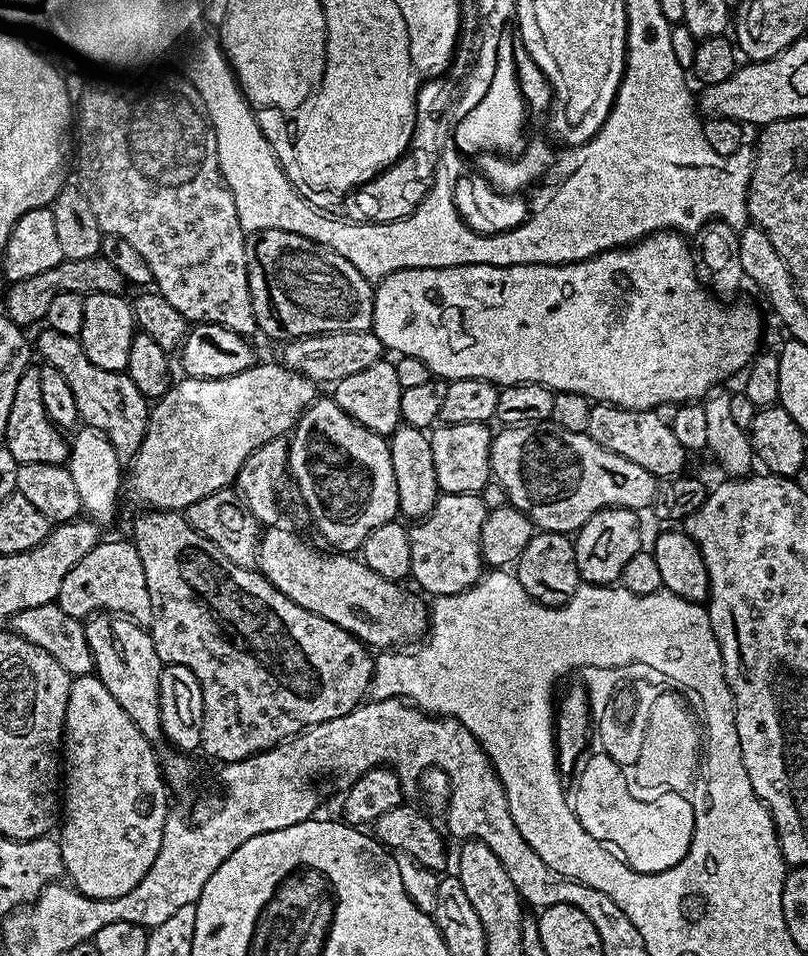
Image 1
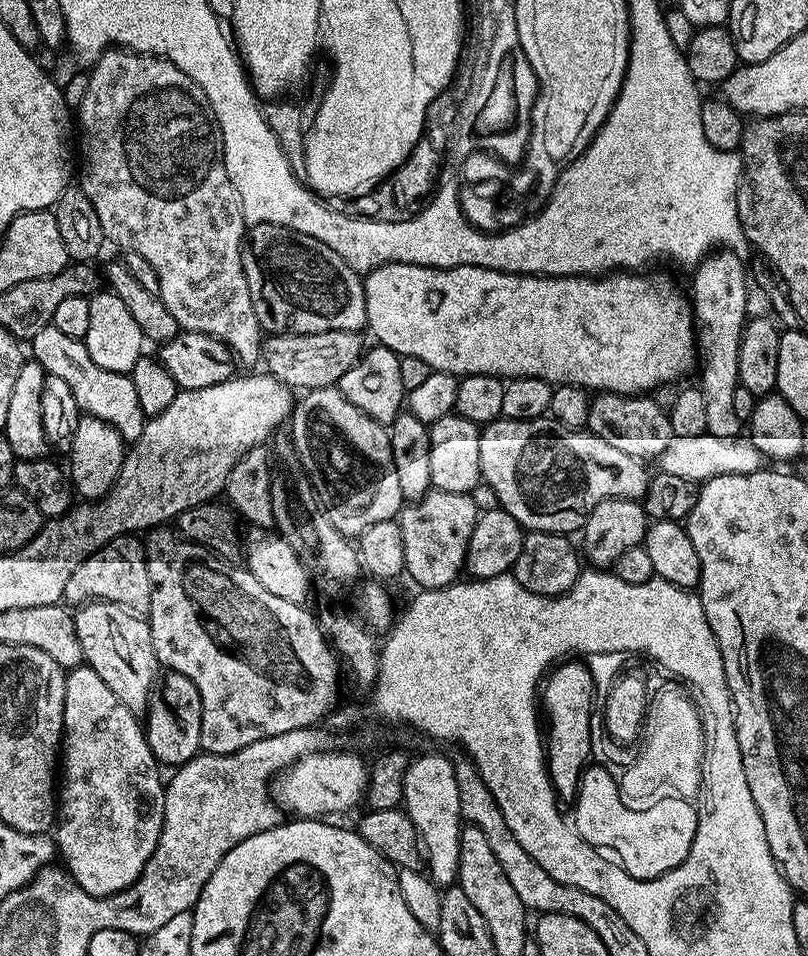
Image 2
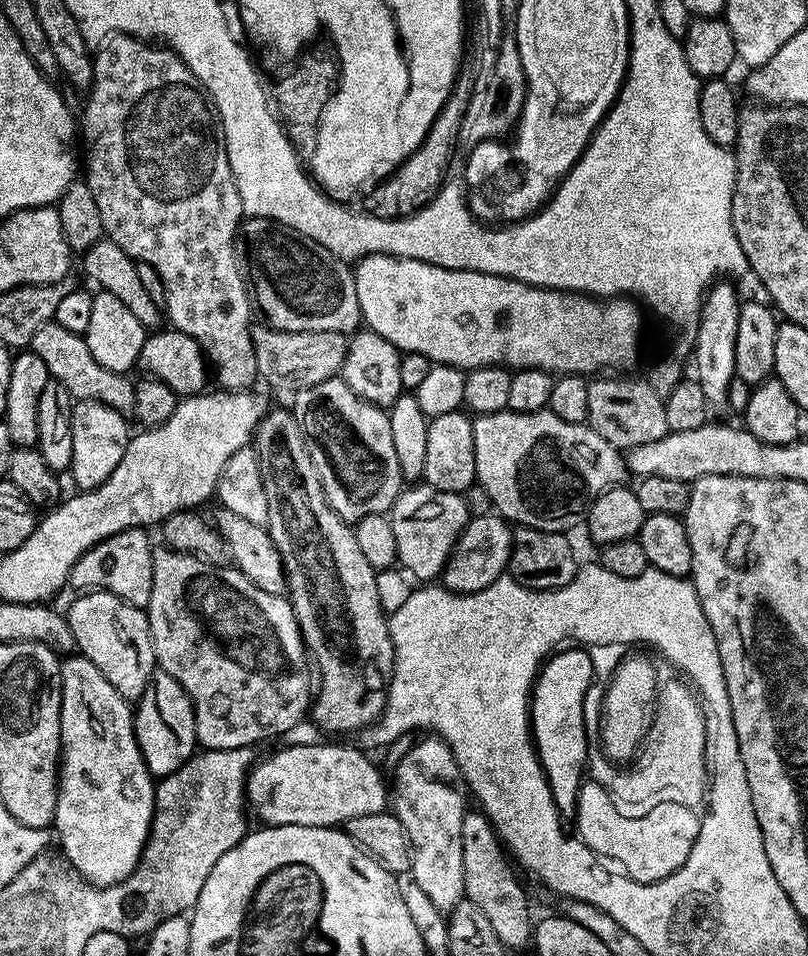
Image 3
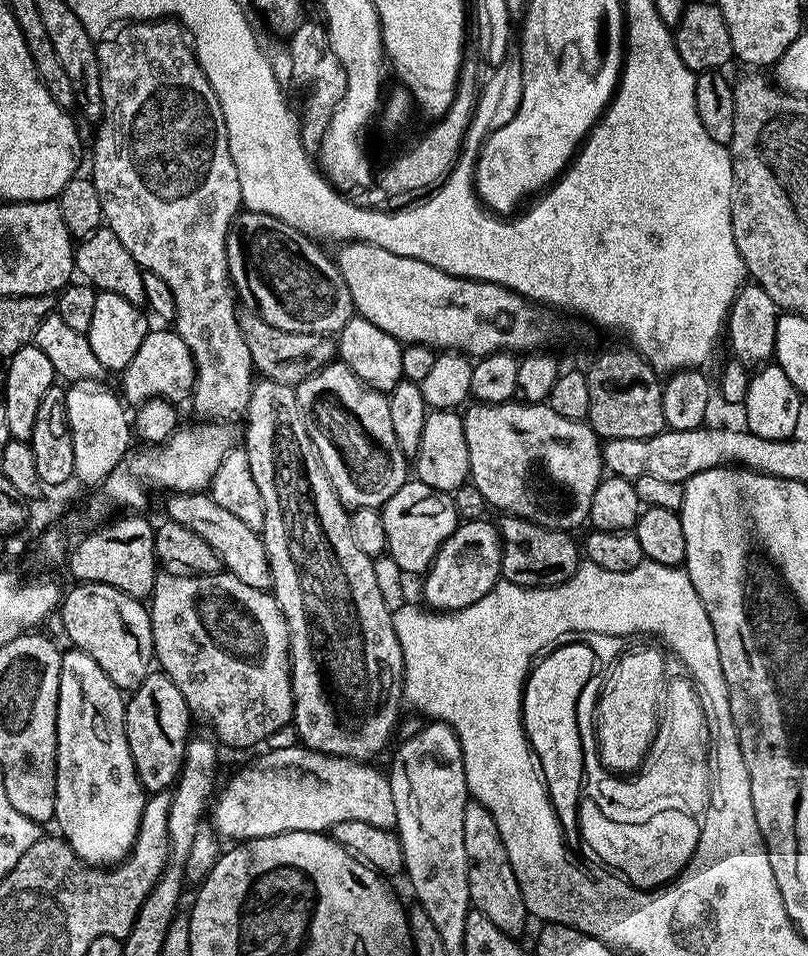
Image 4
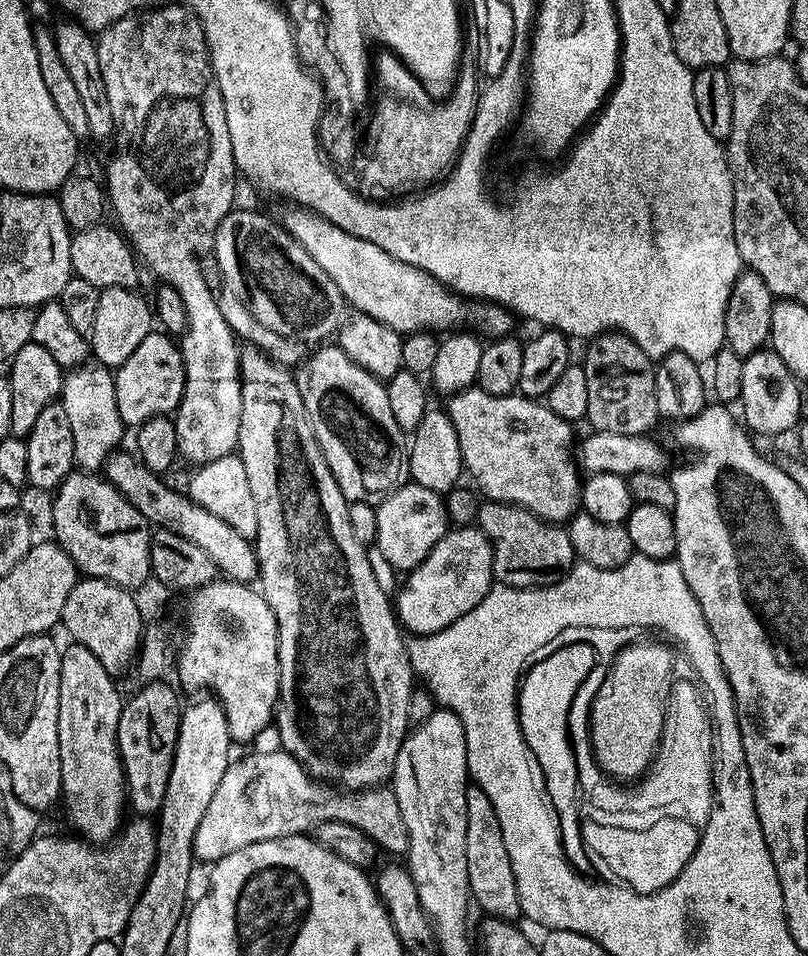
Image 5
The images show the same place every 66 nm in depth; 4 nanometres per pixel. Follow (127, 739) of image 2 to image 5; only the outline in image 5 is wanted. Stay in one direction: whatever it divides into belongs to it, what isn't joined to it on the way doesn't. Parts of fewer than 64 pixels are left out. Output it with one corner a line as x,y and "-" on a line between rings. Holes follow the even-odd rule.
75,642
69,643
69,645
69,648
65,647
60,653
60,697
58,698
58,754
62,762
62,786
60,787
62,804
63,807
68,807
68,816
72,819
73,826
80,831
77,833
93,845
100,846
105,842
111,841
121,831
122,821
125,819
126,781
124,778
124,764
120,761
120,747
116,741
118,738
118,718
122,707
122,696
120,700
120,692
116,689
117,681
105,670
102,662
98,662
98,658
94,658
94,654
90,654
90,650
86,650
86,646

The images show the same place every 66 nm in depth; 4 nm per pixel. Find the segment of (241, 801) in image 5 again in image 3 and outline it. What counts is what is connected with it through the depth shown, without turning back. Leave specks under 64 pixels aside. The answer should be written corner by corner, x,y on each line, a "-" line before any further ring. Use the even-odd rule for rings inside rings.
336,742
340,744
296,744
293,748
284,748
281,752
276,752
273,756
268,756
264,761
257,763
252,771
248,774
248,786
246,789
246,804
256,816
268,826
318,826
319,828
331,828
333,826
342,826
350,818
362,818
362,814
378,814
385,811
387,802
390,800
390,792
384,789
384,780
380,777
378,769
372,765
372,760
367,751
361,750
359,747
353,746
348,742

